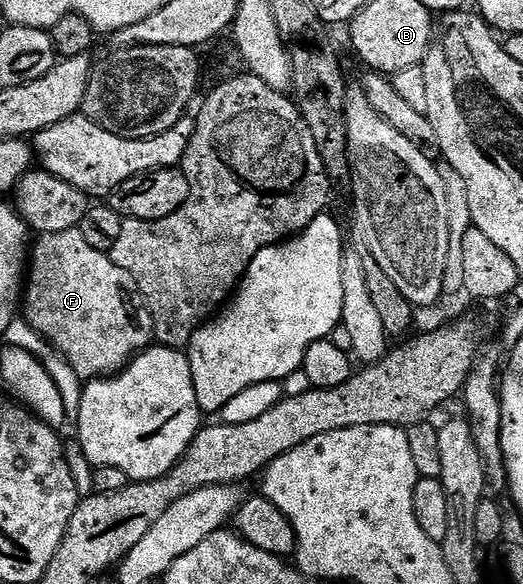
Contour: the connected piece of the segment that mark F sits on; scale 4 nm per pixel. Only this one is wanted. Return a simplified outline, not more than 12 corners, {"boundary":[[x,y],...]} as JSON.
{"boundary":[[79,229],[29,253],[21,313],[81,379],[153,341],[135,280]]}

